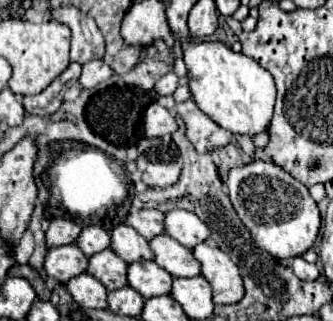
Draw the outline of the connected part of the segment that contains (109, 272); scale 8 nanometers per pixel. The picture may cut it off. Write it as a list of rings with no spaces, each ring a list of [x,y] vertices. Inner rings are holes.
[[[104,249],[104,253],[92,255],[88,273],[94,275],[108,291],[122,289],[128,285],[128,279],[126,279],[128,263],[120,257],[116,257],[116,253],[112,253],[112,249]]]

